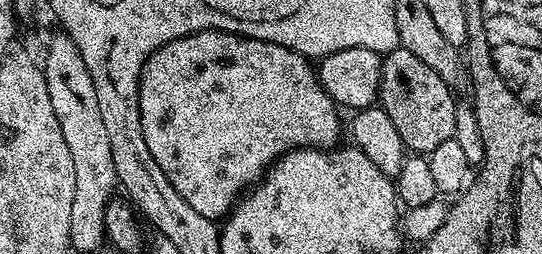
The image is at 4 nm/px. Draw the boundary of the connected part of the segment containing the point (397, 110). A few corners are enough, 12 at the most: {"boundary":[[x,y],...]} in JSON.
{"boundary":[[412,50],[382,56],[378,100],[405,147],[453,137],[455,93]]}

